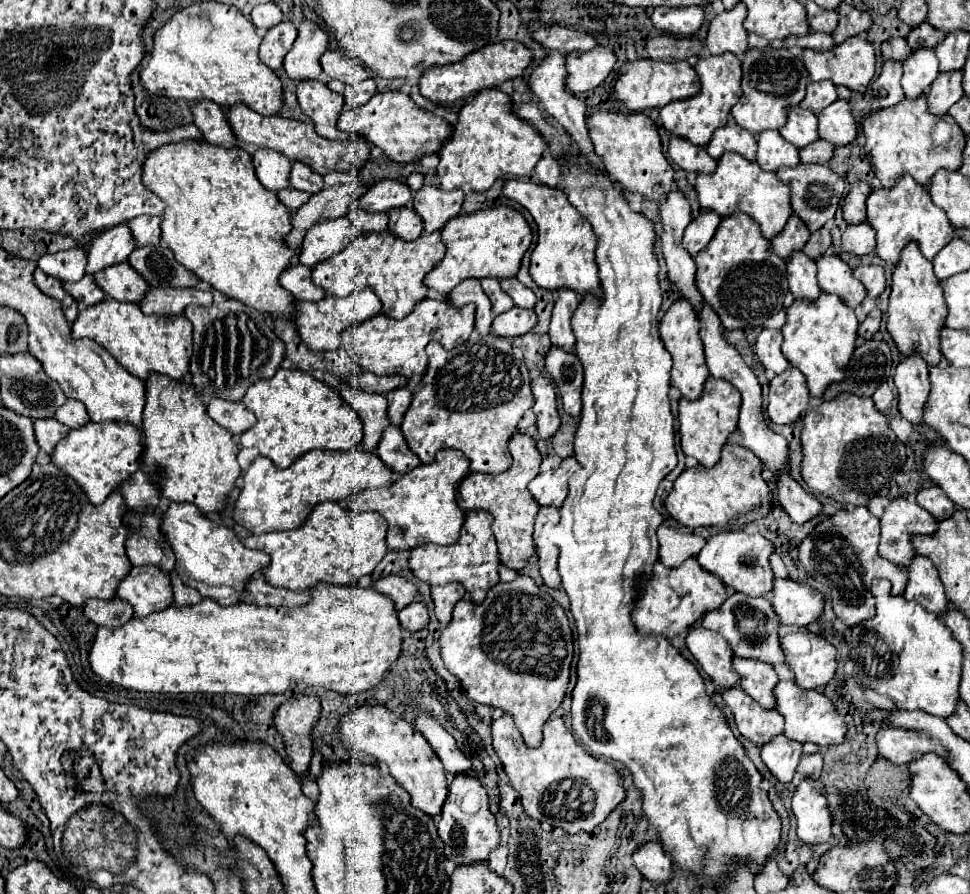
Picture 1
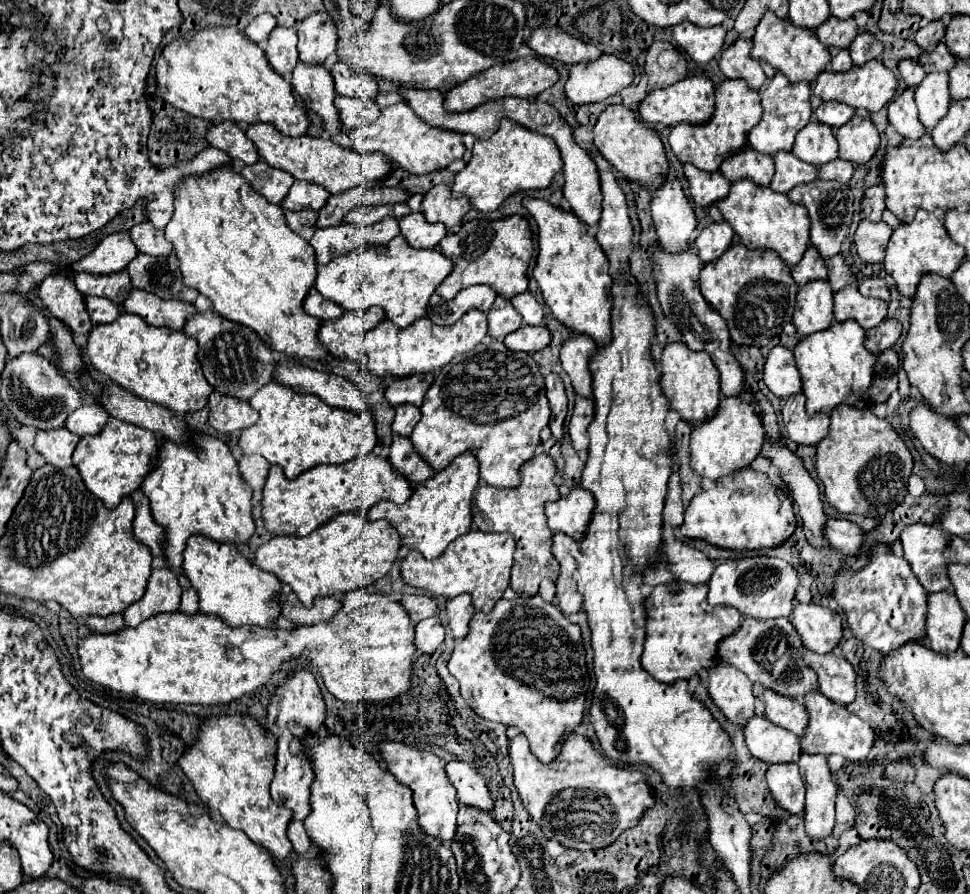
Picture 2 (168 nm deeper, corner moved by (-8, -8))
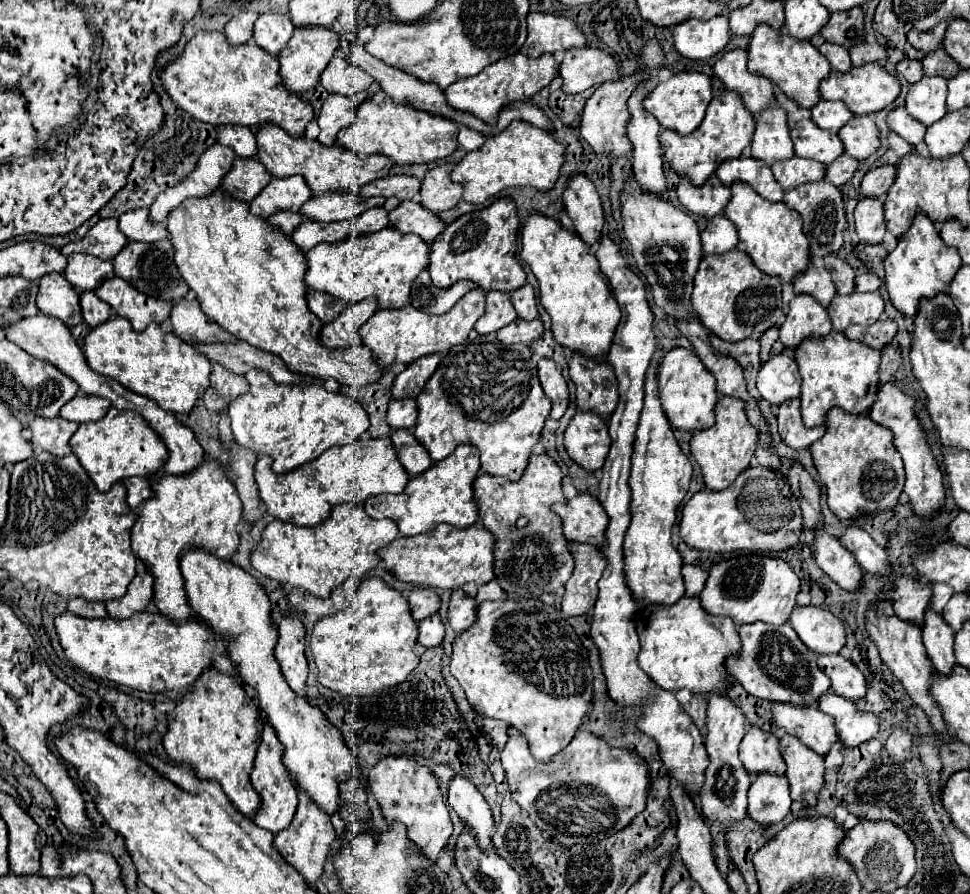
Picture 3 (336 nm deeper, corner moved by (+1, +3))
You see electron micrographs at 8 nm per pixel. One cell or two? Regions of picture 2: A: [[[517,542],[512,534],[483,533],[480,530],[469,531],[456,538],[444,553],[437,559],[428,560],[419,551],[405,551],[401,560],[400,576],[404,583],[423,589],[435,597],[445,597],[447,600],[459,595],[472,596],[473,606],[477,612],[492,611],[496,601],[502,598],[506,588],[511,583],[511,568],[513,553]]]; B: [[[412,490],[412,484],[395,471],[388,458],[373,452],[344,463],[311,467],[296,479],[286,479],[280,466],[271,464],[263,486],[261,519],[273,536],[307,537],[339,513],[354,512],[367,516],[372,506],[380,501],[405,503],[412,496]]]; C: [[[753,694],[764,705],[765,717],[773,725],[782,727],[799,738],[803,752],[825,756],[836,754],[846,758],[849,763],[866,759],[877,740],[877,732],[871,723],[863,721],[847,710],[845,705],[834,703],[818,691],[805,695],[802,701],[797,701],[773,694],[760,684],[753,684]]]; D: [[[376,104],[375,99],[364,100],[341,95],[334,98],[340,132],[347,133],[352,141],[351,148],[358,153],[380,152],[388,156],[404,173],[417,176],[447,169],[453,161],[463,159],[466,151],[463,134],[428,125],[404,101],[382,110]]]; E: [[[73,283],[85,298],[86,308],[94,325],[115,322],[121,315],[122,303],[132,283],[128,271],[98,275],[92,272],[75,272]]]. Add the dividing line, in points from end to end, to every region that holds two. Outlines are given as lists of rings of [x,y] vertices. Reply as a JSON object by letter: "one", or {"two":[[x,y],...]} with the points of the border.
{"A":"one","B":"one","C":{"two":[[802,701],[808,713],[808,722],[806,732],[800,741]]},"D":{"two":[[381,110],[371,123],[366,126],[353,128],[347,133]]},"E":{"two":[[85,298],[90,295],[103,296],[109,298],[119,307]]}}

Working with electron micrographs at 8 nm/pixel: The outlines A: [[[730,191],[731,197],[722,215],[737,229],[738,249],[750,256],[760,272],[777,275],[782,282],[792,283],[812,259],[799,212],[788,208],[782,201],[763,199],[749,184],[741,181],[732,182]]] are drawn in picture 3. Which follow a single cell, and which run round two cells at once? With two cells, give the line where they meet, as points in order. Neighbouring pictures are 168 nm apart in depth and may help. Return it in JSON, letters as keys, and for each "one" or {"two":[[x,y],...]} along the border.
{"A":"one"}

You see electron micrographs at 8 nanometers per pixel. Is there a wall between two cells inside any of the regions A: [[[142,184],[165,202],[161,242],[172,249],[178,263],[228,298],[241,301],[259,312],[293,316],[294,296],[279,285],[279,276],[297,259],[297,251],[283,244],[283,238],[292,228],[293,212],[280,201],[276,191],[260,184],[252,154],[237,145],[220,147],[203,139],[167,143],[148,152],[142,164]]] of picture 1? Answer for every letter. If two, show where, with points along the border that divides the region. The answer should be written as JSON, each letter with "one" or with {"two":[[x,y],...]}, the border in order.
{"A":"one"}

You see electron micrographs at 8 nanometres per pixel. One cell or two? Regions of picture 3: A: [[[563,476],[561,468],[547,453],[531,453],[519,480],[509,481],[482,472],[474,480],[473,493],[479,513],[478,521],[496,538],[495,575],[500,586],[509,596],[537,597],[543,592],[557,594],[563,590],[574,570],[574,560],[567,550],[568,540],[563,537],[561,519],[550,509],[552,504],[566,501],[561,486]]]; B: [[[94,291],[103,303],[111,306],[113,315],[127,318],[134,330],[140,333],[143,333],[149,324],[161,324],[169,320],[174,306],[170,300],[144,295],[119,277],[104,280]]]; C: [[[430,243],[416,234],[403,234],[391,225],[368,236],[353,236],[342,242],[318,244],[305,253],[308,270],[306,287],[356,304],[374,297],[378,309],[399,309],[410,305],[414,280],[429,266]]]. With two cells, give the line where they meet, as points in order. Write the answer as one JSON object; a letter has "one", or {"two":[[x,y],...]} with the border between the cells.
{"A":"one","B":"one","C":"one"}

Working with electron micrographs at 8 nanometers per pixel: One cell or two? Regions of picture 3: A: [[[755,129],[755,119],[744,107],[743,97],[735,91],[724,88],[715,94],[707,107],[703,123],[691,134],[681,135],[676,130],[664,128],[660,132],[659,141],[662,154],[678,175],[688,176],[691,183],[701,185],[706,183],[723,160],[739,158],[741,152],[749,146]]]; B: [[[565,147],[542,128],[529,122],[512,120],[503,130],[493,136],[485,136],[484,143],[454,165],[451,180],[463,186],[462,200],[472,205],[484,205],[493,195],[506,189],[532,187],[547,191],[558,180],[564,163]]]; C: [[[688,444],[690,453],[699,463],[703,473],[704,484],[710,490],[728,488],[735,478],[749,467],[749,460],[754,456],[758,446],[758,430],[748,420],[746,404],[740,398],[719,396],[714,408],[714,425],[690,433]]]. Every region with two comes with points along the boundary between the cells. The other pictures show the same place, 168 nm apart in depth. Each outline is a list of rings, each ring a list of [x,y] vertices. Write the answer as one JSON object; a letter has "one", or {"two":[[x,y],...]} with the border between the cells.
{"A":"one","B":"one","C":"one"}

